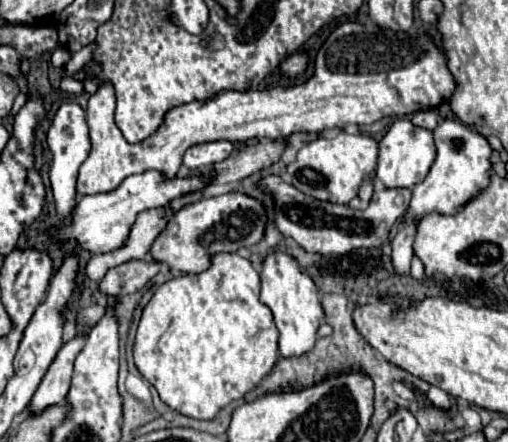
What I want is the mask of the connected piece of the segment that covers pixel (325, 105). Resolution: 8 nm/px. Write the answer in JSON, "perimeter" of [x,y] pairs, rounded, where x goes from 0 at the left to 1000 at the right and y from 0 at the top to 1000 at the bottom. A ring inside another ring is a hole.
{"perimeter":[[[675,52],[667,57],[648,88],[636,97],[620,129],[620,170],[596,188],[577,197],[545,197],[533,206],[435,206],[407,229],[380,229],[368,238],[356,238],[348,247],[337,247],[325,260],[325,274],[317,292],[289,310],[274,328],[258,328],[246,319],[238,296],[230,292],[222,274],[222,197],[199,192],[187,215],[179,215],[171,238],[171,283],[175,283],[175,310],[179,310],[179,346],[163,364],[156,382],[152,405],[152,437],[156,441],[187,441],[187,437],[215,437],[230,428],[246,400],[285,387],[313,387],[325,396],[325,405],[344,405],[348,387],[356,378],[360,346],[376,328],[411,324],[411,319],[455,319],[455,324],[482,324],[490,314],[549,314],[569,310],[573,301],[596,296],[596,301],[636,301],[644,292],[675,292],[679,283],[719,283],[746,274],[754,265],[797,265],[813,260],[821,251],[856,247],[868,233],[884,233],[888,215],[900,201],[900,183],[888,170],[880,152],[880,124],[864,93],[844,75],[821,75],[813,84],[809,102],[809,70],[770,70],[754,61],[719,61],[707,52]]]}

